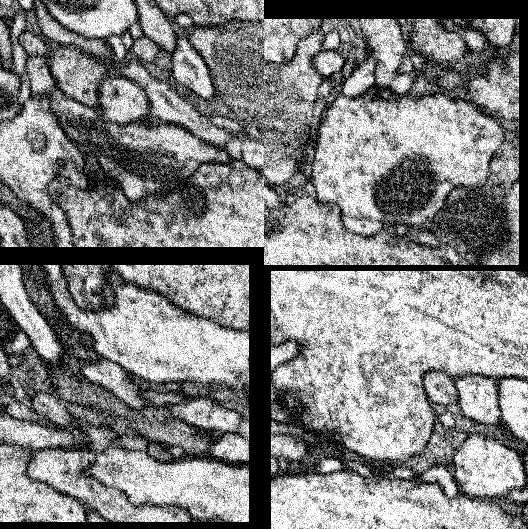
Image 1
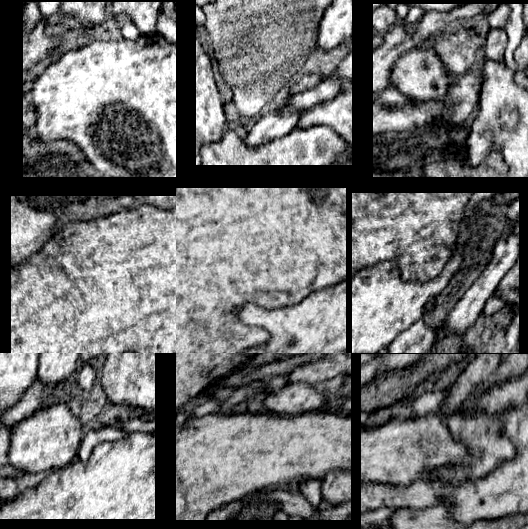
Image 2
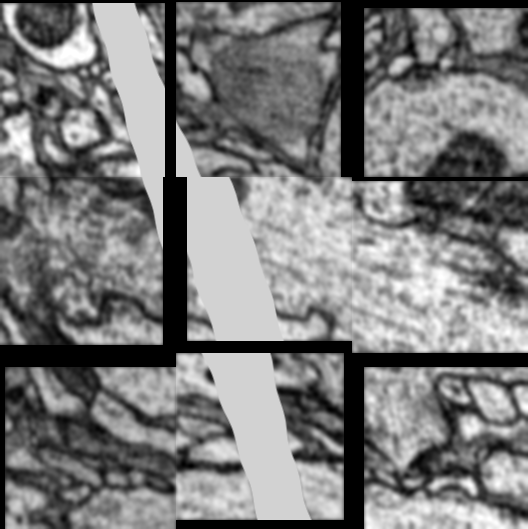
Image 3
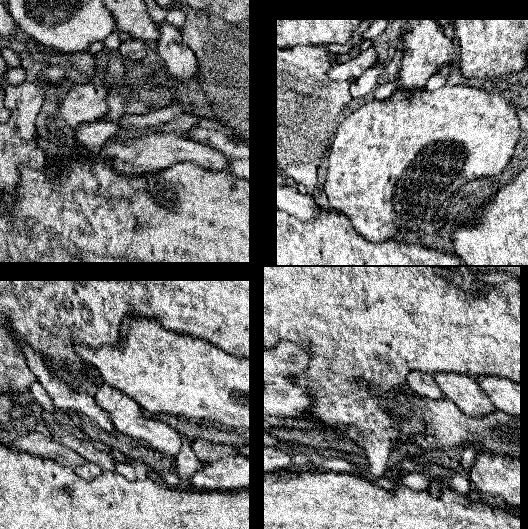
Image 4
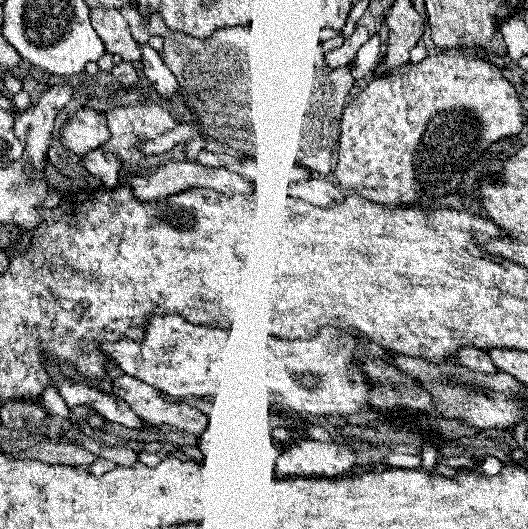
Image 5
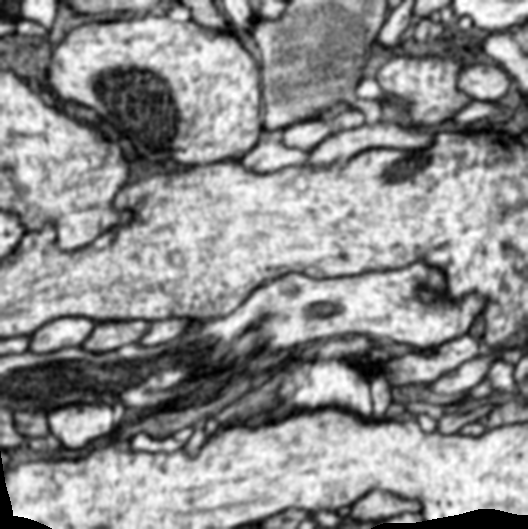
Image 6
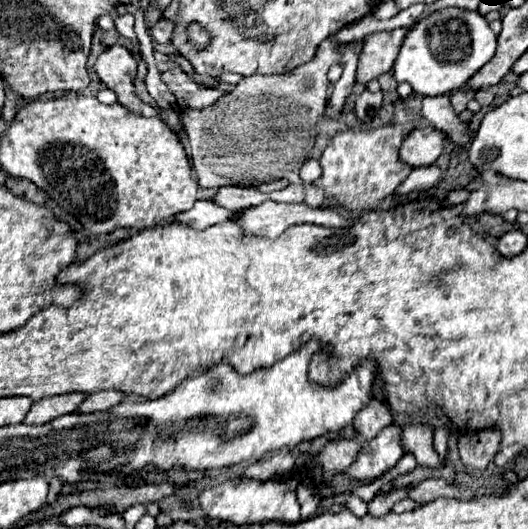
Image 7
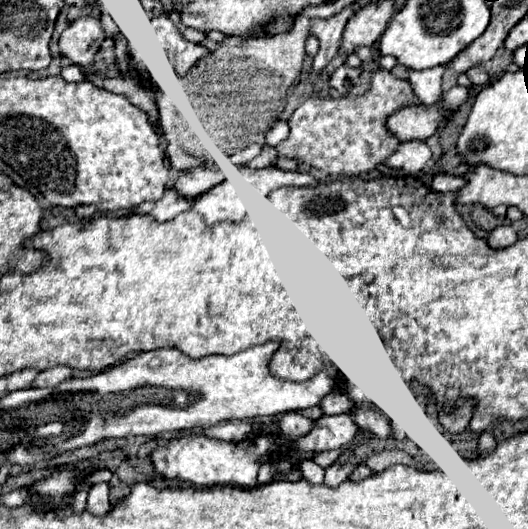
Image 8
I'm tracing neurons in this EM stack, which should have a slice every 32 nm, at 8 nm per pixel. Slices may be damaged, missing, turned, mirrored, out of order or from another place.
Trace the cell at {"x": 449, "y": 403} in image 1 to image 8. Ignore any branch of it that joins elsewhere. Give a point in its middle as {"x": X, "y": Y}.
{"x": 48, "y": 378}

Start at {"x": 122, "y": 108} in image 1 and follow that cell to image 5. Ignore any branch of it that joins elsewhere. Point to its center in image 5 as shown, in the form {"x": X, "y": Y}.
{"x": 84, "y": 131}

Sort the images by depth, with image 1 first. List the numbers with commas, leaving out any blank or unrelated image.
1, 2, 3, 4, 5, 6, 7, 8

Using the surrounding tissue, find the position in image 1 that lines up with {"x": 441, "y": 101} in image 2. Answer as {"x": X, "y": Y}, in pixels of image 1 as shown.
{"x": 100, "y": 125}

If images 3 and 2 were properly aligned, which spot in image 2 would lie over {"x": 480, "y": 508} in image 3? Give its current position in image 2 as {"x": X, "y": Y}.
{"x": 78, "y": 473}

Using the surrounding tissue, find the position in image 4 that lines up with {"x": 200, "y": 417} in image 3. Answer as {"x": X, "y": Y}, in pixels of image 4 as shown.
{"x": 214, "y": 440}

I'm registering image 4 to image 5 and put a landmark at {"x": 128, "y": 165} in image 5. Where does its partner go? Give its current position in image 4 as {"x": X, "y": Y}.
{"x": 119, "y": 137}

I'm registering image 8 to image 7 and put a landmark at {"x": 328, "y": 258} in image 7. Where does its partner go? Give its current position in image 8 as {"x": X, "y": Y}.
{"x": 323, "y": 221}

